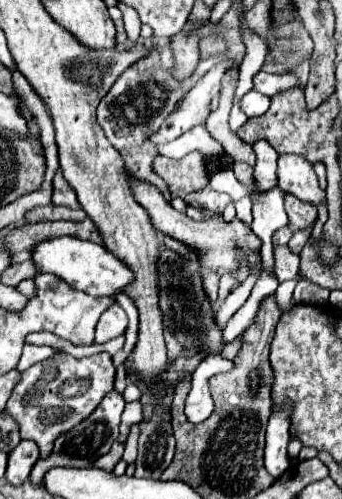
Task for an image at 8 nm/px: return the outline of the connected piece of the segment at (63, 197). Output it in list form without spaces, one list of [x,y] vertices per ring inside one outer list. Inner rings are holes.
[[[62,170],[56,172],[54,176],[54,194],[52,194],[52,204],[60,204],[60,206],[68,206],[72,210],[78,210],[80,204],[78,204],[78,198],[76,198],[76,192],[70,188],[70,184],[64,180],[62,176]]]

